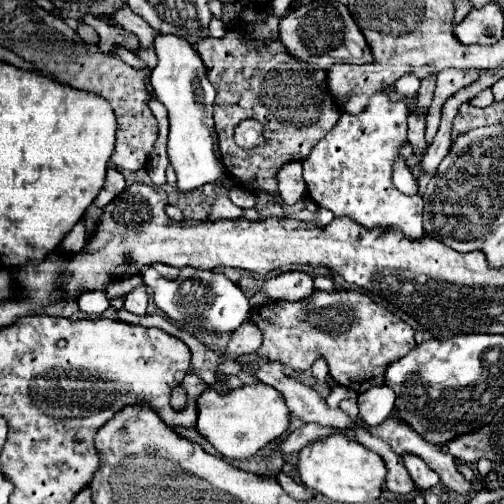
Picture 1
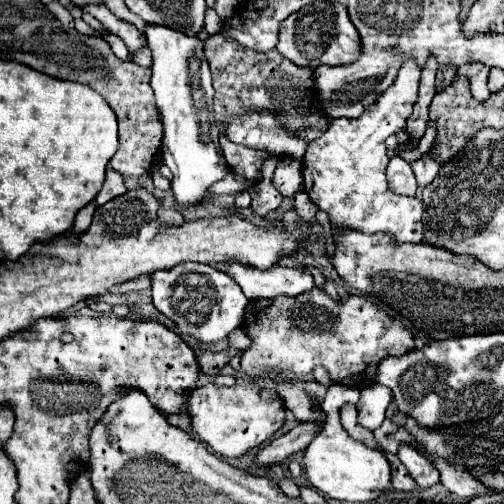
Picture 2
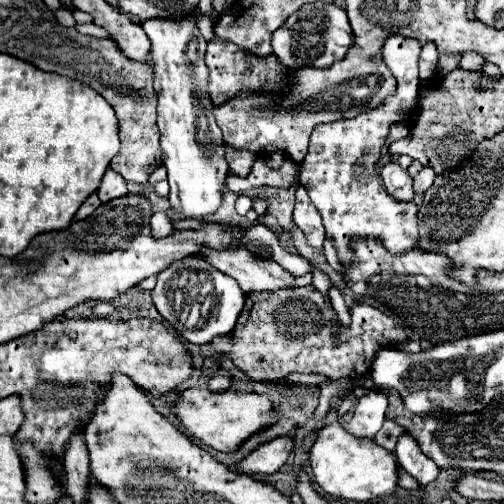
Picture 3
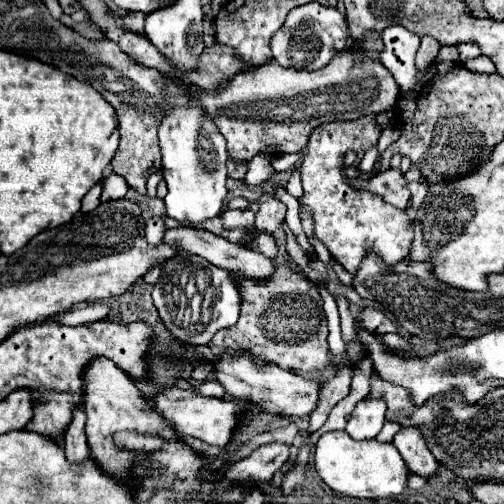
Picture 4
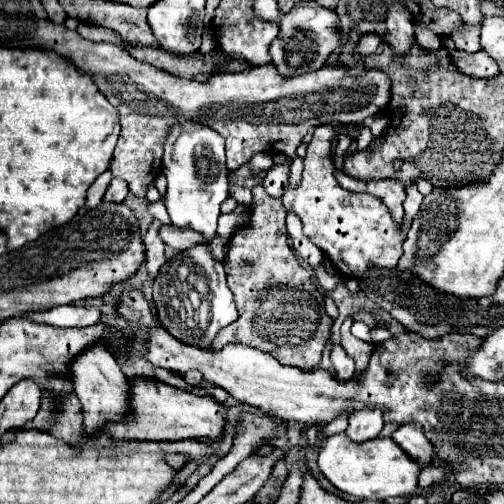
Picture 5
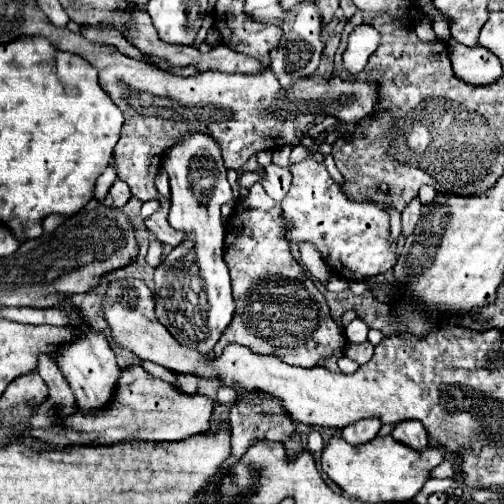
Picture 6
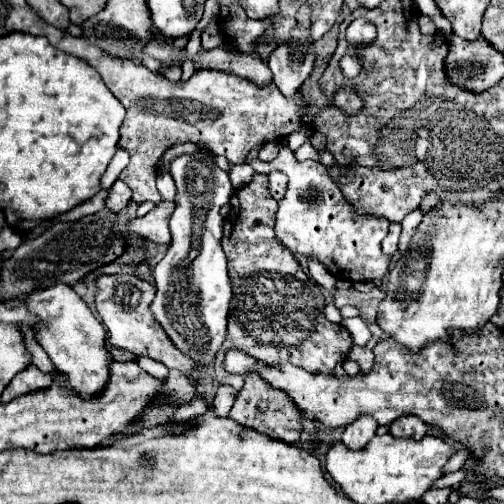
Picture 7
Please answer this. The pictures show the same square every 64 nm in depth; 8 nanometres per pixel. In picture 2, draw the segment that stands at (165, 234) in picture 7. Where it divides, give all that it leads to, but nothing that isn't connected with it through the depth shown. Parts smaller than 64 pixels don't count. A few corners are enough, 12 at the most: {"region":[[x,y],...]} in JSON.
{"region":[[226,260],[244,296],[298,296],[314,286],[310,272],[274,264],[268,270]]}

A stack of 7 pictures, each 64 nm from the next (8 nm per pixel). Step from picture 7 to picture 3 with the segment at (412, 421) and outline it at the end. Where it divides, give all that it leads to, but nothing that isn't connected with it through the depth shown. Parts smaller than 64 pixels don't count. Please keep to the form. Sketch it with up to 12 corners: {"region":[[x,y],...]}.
{"region":[[404,432],[396,444],[400,466],[422,486],[436,480],[440,468],[416,438]]}

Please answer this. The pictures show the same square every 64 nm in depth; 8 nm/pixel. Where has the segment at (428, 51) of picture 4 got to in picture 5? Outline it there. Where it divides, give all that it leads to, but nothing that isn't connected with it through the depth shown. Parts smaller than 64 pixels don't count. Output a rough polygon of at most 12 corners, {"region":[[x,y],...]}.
{"region":[[416,24],[416,42],[424,50],[442,46],[440,36]]}

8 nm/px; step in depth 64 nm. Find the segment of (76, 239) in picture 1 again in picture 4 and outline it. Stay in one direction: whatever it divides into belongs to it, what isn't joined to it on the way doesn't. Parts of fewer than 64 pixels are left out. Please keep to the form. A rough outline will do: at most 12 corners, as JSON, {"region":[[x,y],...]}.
{"region":[[102,180],[90,188],[82,200],[82,212],[100,204]]}

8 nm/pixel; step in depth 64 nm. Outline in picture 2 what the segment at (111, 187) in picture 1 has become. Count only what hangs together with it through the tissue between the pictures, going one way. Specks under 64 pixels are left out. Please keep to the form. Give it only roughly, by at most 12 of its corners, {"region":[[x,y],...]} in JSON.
{"region":[[106,170],[104,186],[96,196],[98,204],[126,192],[122,176]]}

